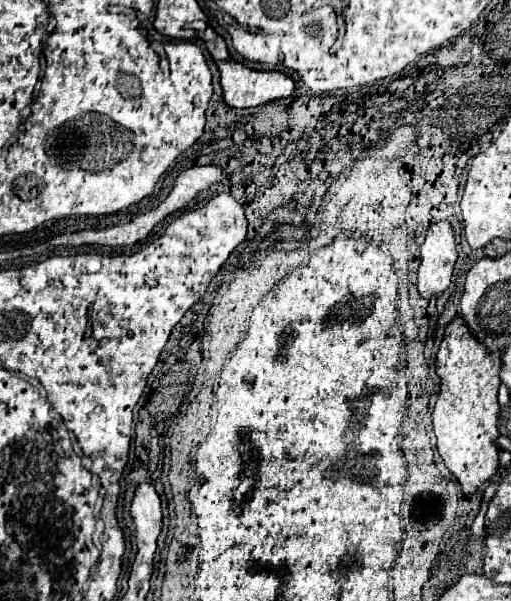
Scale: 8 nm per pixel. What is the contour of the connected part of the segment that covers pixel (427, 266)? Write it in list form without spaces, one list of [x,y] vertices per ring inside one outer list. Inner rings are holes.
[[[447,221],[433,223],[421,245],[421,265],[417,269],[417,287],[421,297],[431,299],[449,289],[457,263],[457,243],[453,227]]]

